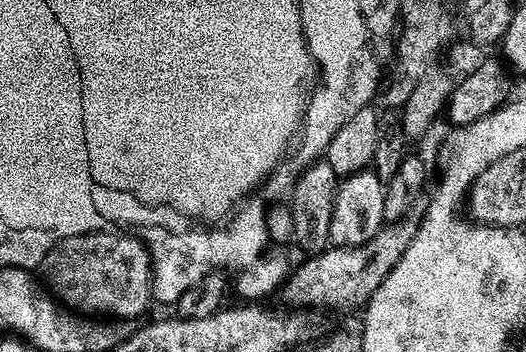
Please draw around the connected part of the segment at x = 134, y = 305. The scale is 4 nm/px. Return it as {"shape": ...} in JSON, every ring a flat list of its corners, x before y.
{"shape":[[115,233,79,235,59,243,43,260,42,270,47,271,45,283,62,306,76,313,87,317,106,317,111,321,132,321,153,307,155,265,151,261,151,250,142,239,131,233,111,234]]}

